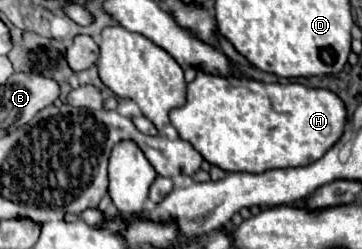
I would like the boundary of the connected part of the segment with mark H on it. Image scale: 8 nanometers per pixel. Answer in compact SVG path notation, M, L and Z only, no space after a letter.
M197 72L195 80L187 84L187 104L169 112L169 120L183 140L187 140L209 164L225 172L261 174L275 168L307 166L319 160L343 134L345 104L339 96L323 88L307 88L297 82L265 84L253 78L213 76Z

